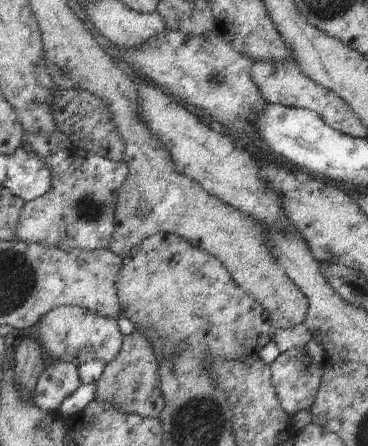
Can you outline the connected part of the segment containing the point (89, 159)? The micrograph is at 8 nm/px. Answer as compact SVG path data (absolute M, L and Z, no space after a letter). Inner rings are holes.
M25 132L22 146L34 151L51 170L51 187L46 194L31 201L25 201L20 211L17 238L27 243L40 243L55 246L67 252L72 250L93 251L109 246L109 240L114 232L115 202L128 174L127 164L122 161L111 161L96 153L78 148L72 148L71 140L64 133L41 135L35 132Z

